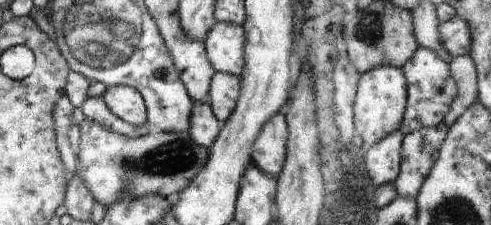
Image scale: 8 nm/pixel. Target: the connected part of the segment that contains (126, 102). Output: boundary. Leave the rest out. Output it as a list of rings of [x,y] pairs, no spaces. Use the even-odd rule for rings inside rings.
[[[117,84],[106,87],[100,97],[105,105],[124,122],[134,126],[143,126],[148,121],[144,99],[136,89]]]

